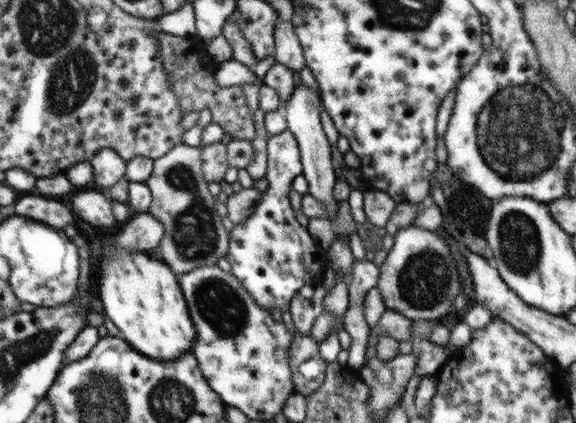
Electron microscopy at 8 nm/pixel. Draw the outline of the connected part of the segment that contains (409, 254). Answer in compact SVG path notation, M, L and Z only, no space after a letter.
M416 226L401 229L393 238L388 256L379 269L377 288L386 308L398 311L412 320L438 320L452 314L454 299L461 293L457 263L445 240L436 231Z

